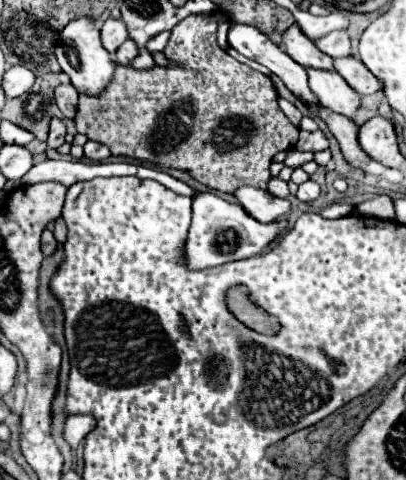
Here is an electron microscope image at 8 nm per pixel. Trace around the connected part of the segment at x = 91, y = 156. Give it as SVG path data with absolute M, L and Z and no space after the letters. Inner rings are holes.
M91 140L83 146L83 150L85 158L93 162L103 162L103 160L107 160L111 156L111 152L109 152L107 146L97 144L97 142L91 142Z

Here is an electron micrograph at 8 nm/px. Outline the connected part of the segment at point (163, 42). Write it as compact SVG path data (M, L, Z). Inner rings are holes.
M164 31L152 38L146 45L146 48L152 54L155 52L162 52L168 43L170 31Z

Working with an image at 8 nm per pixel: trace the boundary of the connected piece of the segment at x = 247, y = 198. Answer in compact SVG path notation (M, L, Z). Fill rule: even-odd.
M243 186L241 190L235 192L239 204L259 222L273 222L283 214L289 214L291 210L291 202L283 200L283 198L275 198L273 194L269 194L267 190L259 190L259 188L251 188L251 186Z

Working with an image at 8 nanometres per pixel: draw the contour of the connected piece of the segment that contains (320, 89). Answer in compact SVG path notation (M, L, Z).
M307 68L309 74L309 88L317 96L317 100L353 120L355 110L359 108L361 96L335 72L335 70L315 70Z

